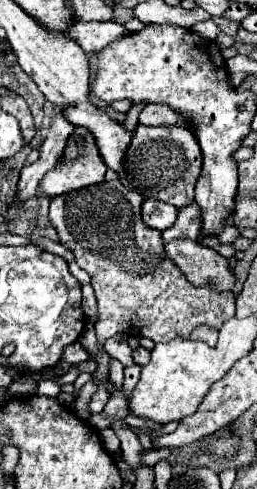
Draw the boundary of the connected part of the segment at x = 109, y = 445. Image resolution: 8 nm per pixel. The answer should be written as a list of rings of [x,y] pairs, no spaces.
[[[111,428],[101,430],[99,436],[101,436],[101,444],[105,446],[107,452],[111,452],[111,454],[117,454],[119,452],[119,438],[115,436],[115,432]]]

